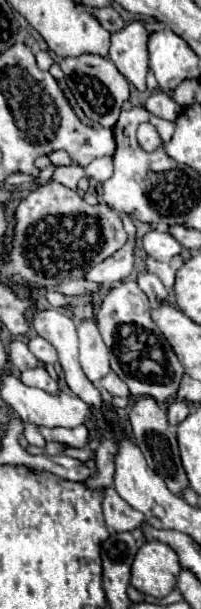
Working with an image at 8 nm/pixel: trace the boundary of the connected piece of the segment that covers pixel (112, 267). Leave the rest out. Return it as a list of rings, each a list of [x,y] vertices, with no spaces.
[[[121,214],[123,226],[129,234],[129,242],[117,250],[113,256],[109,256],[107,260],[99,262],[97,266],[93,266],[87,274],[85,280],[99,284],[103,290],[107,290],[109,286],[113,286],[113,282],[121,282],[123,278],[127,278],[133,272],[133,246],[135,246],[135,224],[133,218],[127,214]]]

